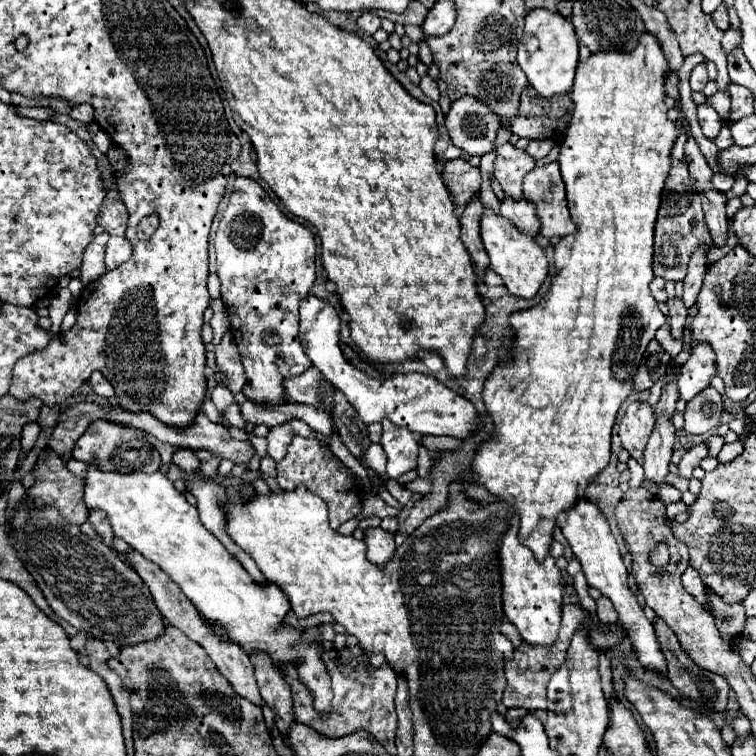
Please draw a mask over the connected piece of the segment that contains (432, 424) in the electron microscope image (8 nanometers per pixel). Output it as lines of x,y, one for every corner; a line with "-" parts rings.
308,295
300,301
300,341
306,355
312,359
314,367
336,387
340,389
348,403
356,409
362,423
392,421
398,427
410,429
420,435
452,435
458,439
468,437
476,429
476,409
474,405
442,385
436,377
424,373
396,375
392,379
372,379
366,373
352,367
340,351
340,319
332,305
326,301

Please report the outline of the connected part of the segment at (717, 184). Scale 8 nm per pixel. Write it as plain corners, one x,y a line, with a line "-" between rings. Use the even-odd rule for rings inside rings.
714,173
710,183
712,183
712,187
714,187
716,191
720,191
720,193
726,193
726,191
732,187
732,183
734,183
734,177
730,177
730,175
724,175
724,173

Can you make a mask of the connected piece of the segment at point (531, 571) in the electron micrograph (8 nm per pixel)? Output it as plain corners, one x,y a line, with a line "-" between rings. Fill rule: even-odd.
518,519
510,521
512,527
502,537
500,567
502,567
502,607
506,619
514,623
522,639
530,645
550,647
558,639
558,627
562,621
562,575
556,561
548,555
542,563
534,559
534,553
518,541

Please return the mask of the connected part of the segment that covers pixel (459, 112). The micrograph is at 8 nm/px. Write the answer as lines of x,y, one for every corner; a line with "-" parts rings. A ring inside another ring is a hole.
466,95
452,103
450,113
446,115
446,129
452,145
468,155
484,155
494,149
492,141
496,139
500,123
486,105

